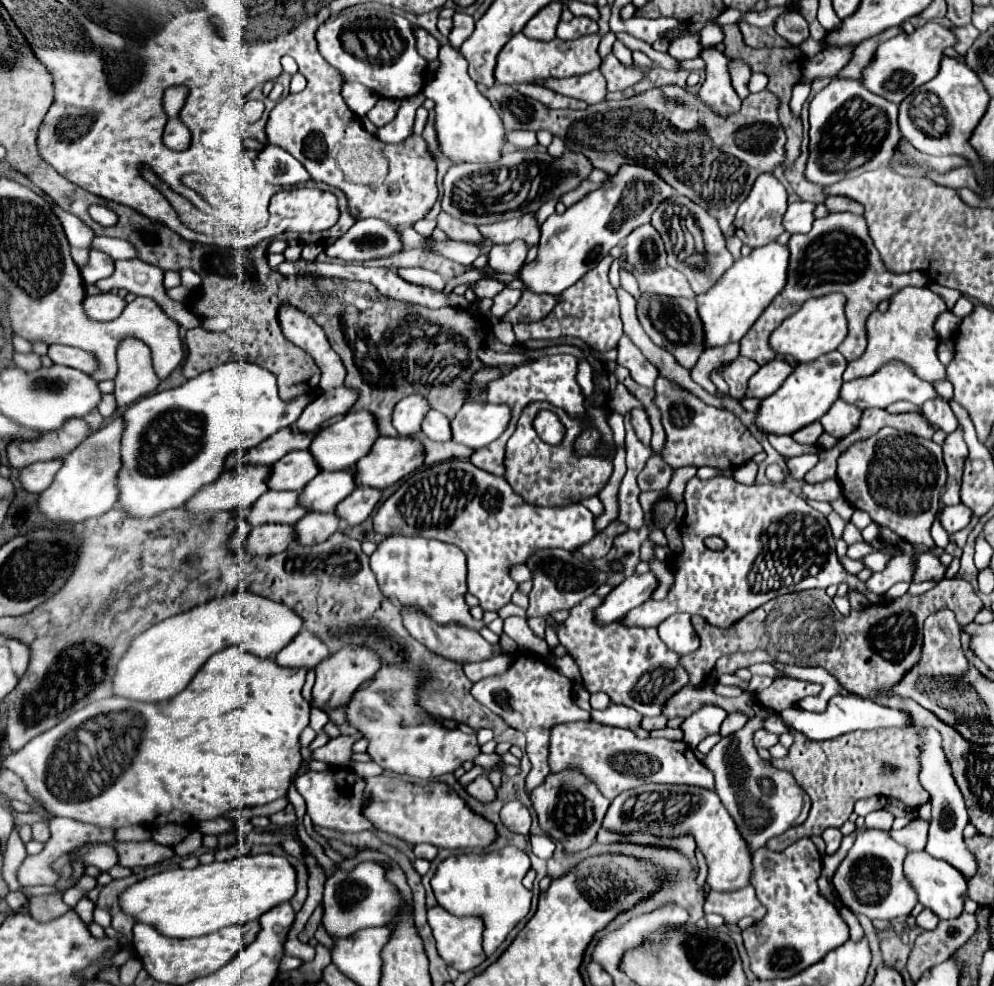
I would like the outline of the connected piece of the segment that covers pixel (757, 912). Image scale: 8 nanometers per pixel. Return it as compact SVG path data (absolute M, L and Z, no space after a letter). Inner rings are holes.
M752 886L734 892L716 892L708 894L708 914L720 914L726 924L736 924L744 916L752 916L754 920L762 920L766 908L756 898Z

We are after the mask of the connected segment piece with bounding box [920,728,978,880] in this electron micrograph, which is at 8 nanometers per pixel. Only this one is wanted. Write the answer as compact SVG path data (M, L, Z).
M934 728L922 730L922 740L924 740L924 744L922 744L920 782L932 796L932 822L930 822L926 852L938 860L946 860L948 864L952 864L954 868L958 868L962 872L964 880L970 880L978 870L978 862L976 862L974 854L964 844L962 832L968 824L968 812L964 806L964 798L962 798L958 786L954 784L954 778L950 776L950 766L946 764L946 756L940 746L938 730L934 730Z

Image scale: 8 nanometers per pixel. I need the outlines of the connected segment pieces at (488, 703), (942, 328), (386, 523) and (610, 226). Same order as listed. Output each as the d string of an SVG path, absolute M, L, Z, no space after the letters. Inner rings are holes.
M516 652L512 664L506 672L490 678L482 678L470 690L470 694L488 710L498 714L508 726L520 730L526 738L526 754L532 762L532 772L526 778L526 790L534 790L550 774L548 748L550 748L550 728L556 724L590 720L590 712L578 708L572 694L572 682L562 676L548 660L534 656L532 652Z
M944 312L944 316L940 316L938 318L938 324L936 324L940 338L950 338L958 330L958 324L960 322L962 322L962 318L954 316L952 312Z
M462 458L410 474L378 508L374 532L382 538L416 532L422 538L458 546L468 556L470 594L480 600L482 610L500 610L510 602L512 594L518 590L518 584L510 578L514 564L526 564L536 550L562 548L574 552L596 536L594 516L588 508L580 504L550 508L528 504L512 490L506 478L484 472Z
M622 164L614 174L610 174L604 180L604 184L600 188L588 192L580 202L566 208L564 214L548 216L548 220L540 226L542 236L538 242L538 256L534 262L530 262L522 268L522 272L520 272L522 280L534 292L546 292L546 294L560 296L566 288L576 284L588 270L596 268L598 262L602 258L606 258L614 246L622 244L624 238L632 230L636 230L642 224L648 224L652 212L660 206L662 200L670 198L672 192L674 192L674 188L670 184L666 184L654 168L646 168L646 166L638 166L638 164Z

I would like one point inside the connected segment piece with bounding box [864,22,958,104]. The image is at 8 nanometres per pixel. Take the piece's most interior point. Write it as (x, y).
(905, 62)

